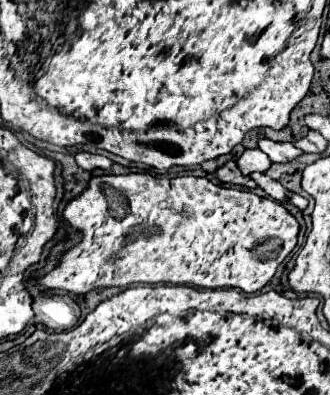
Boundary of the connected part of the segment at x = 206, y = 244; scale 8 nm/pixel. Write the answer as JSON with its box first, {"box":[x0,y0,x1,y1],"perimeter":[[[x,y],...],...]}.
{"box":[42,172,300,294],"perimeter":[[[144,172],[144,174],[122,174],[122,176],[94,176],[90,180],[88,190],[84,190],[76,200],[72,200],[66,206],[64,218],[68,220],[68,224],[72,224],[74,228],[82,230],[84,240],[82,240],[82,244],[78,244],[72,250],[64,252],[60,268],[56,272],[44,276],[42,284],[48,286],[48,288],[60,288],[60,290],[68,290],[68,292],[74,292],[74,294],[86,294],[86,292],[90,292],[94,288],[100,288],[100,286],[126,288],[128,284],[134,284],[134,282],[138,282],[138,284],[158,284],[155,286],[187,286],[172,284],[188,284],[188,286],[198,286],[198,288],[240,288],[244,292],[258,292],[270,282],[270,278],[274,276],[276,268],[294,250],[296,238],[298,238],[298,228],[300,228],[296,218],[280,202],[268,200],[268,198],[260,198],[260,196],[256,196],[250,190],[236,190],[232,186],[214,184],[208,178],[196,178],[196,176],[156,178],[156,176],[148,174],[148,172]]]}

